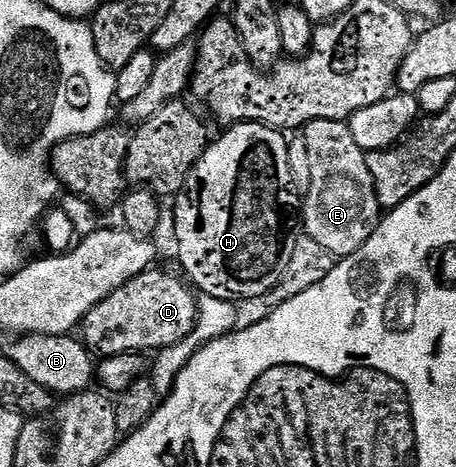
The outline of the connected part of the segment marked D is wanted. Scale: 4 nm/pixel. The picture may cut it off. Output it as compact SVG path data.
M155 271L137 274L137 278L125 282L125 286L113 290L109 298L97 302L97 306L89 310L81 325L81 339L96 357L130 352L147 354L150 348L158 350L181 342L181 338L193 330L197 311L196 293L182 279L179 281L167 272Z

